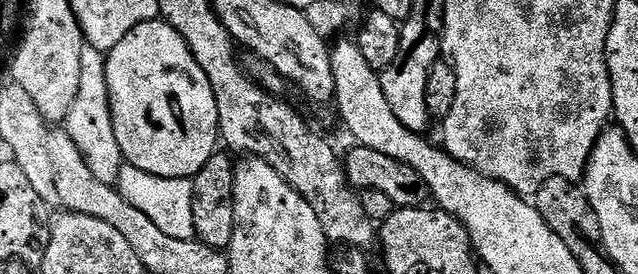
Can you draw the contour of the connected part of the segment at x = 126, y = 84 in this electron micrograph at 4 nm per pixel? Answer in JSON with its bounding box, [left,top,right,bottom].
[104,17,219,180]

